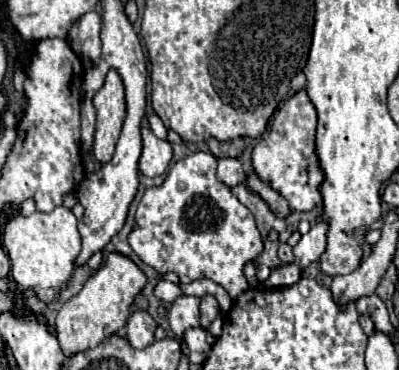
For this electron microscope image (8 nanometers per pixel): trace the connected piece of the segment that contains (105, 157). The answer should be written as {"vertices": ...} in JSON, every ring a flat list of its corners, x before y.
{"vertices":[[108,72,104,86,94,96,94,106,98,112,94,156,100,164,108,164,122,130,122,122,126,118,124,86,122,80,116,76,116,72]]}

